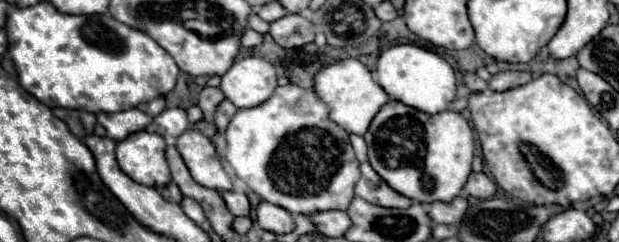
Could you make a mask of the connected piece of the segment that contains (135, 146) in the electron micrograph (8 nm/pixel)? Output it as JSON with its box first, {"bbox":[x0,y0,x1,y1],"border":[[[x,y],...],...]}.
{"bbox":[116,131,172,187],"border":[[[138,131],[116,143],[116,159],[120,169],[140,185],[164,187],[172,181],[164,159],[164,139],[156,133]]]}

